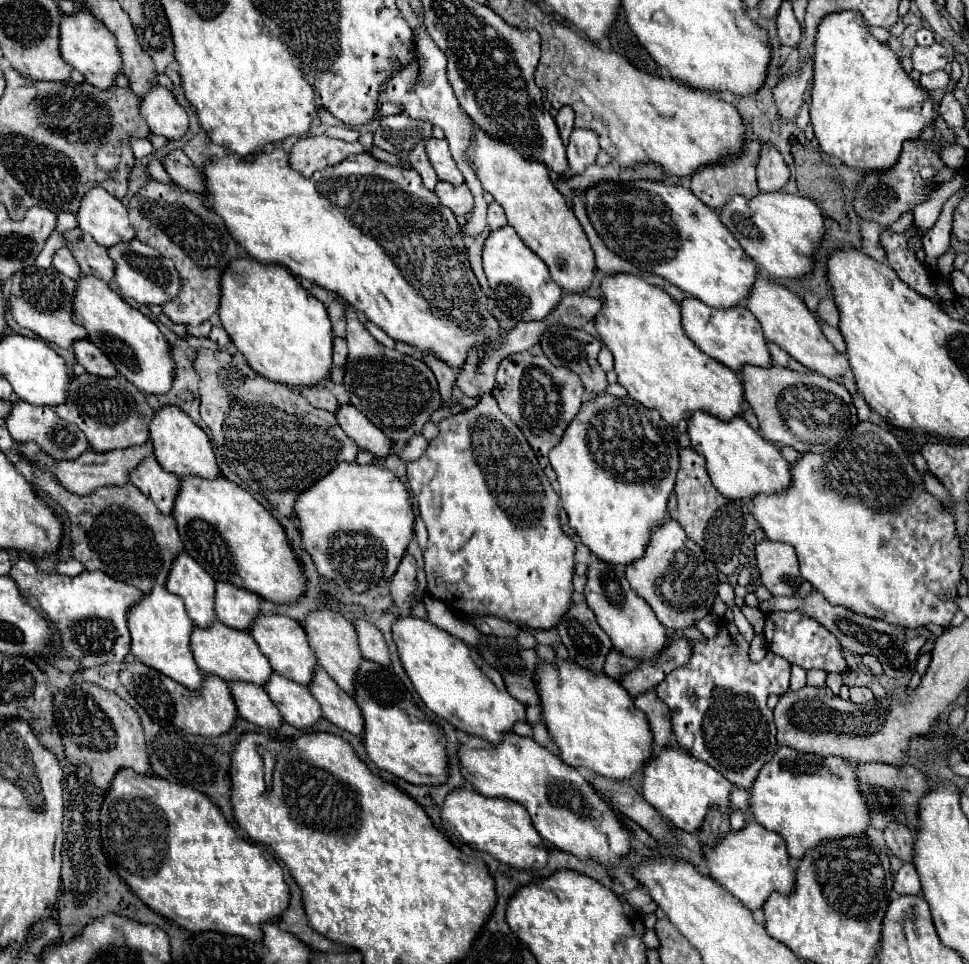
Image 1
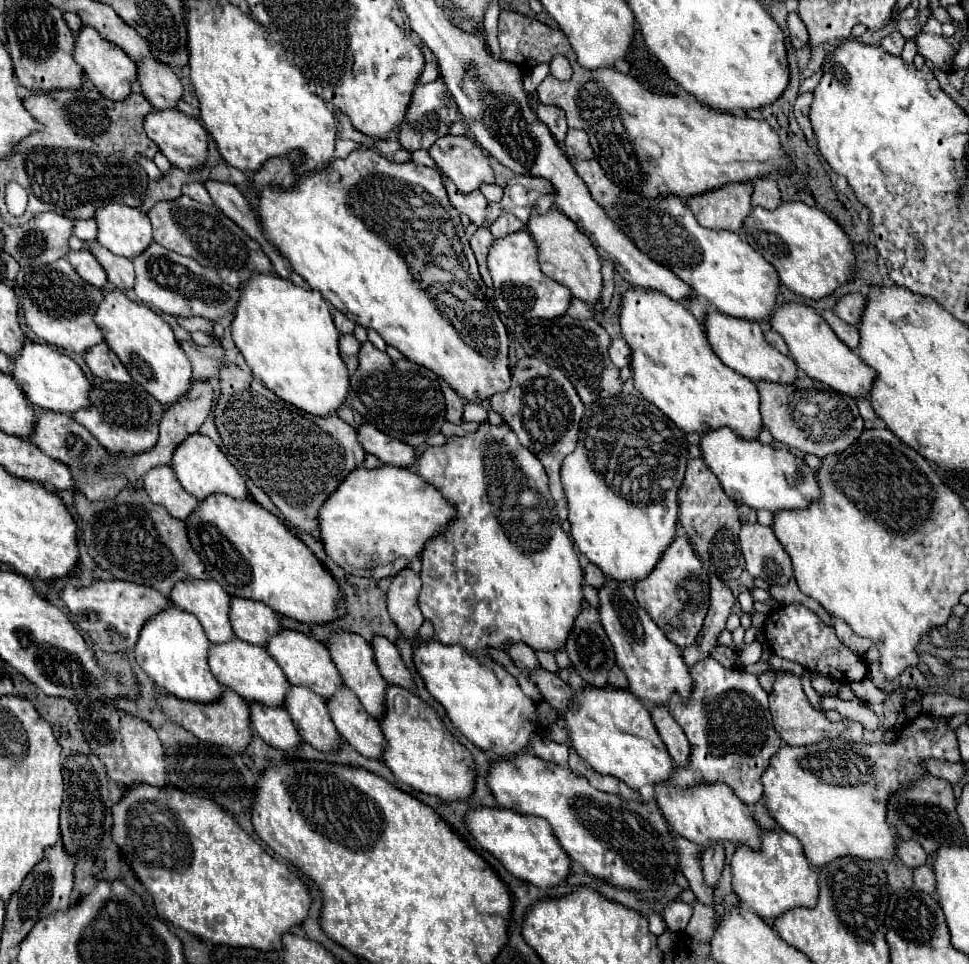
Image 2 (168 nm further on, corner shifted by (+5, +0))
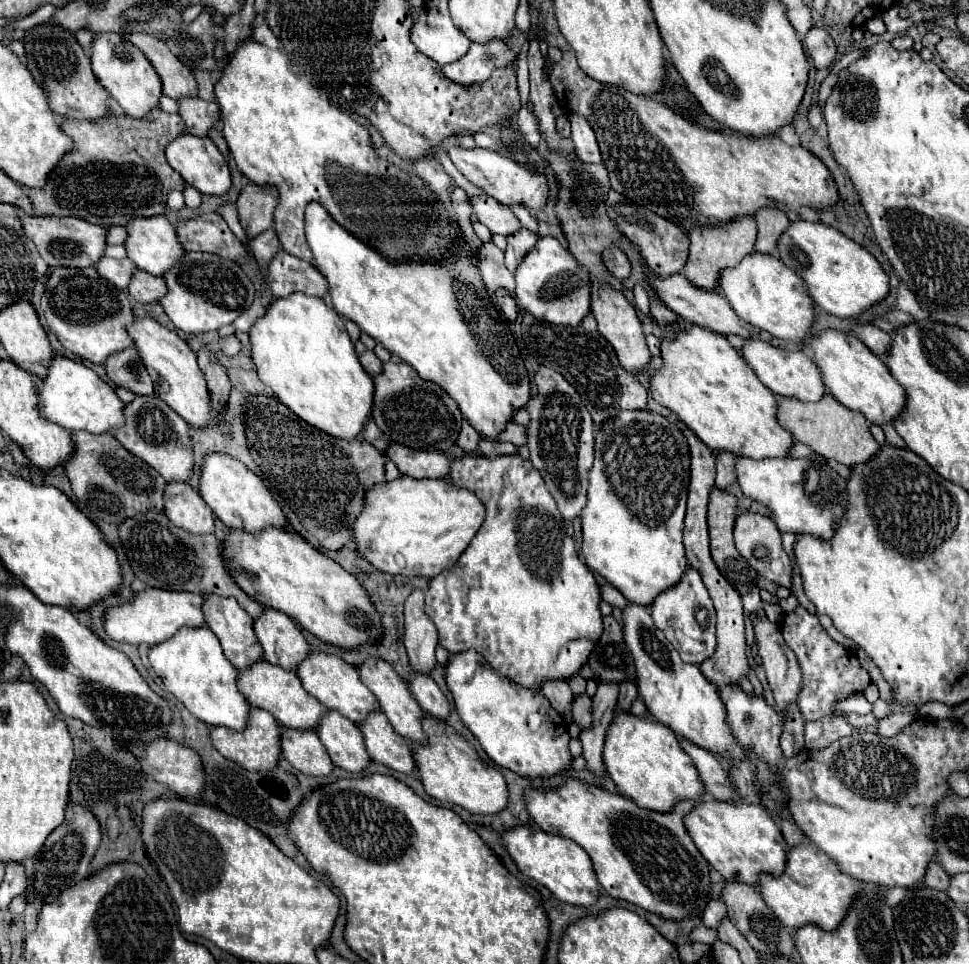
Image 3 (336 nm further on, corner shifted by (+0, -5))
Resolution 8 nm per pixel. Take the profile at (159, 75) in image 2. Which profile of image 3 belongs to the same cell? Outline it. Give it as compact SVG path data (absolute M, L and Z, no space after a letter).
M180 97L176 103L188 133L206 137L210 127L220 127L220 109L216 103L202 101L198 97Z

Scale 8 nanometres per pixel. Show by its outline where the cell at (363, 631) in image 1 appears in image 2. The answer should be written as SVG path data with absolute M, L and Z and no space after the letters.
M375 636L373 638L373 652L375 652L377 666L381 668L381 674L385 676L385 680L389 684L395 684L395 686L415 692L413 674L409 672L409 668L401 660L401 654L393 642L389 642L383 636Z

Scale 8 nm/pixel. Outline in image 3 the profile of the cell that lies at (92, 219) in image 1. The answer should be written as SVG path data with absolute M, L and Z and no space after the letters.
M164 215L138 217L126 225L126 233L124 247L128 259L146 273L160 277L184 253L176 239L174 225L170 225Z

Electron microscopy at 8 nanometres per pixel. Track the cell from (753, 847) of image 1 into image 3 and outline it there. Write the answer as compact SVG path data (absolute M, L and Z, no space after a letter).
M804 841L788 851L786 869L782 875L774 877L770 873L760 873L756 887L784 927L798 929L806 923L816 923L824 931L832 931L846 915L846 909L856 897L860 883L856 879L850 879L850 875L842 873L836 863L814 843Z

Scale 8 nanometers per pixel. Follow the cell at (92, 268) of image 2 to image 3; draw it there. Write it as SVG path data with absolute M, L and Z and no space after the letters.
M102 257L102 261L98 261L98 265L94 265L98 269L98 275L106 281L110 281L112 285L118 285L120 289L124 289L132 277L132 273L136 271L134 263L130 259L110 259L110 257Z

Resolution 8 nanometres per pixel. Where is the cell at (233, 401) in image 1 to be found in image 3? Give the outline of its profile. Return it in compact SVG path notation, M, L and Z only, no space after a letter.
M250 395L244 403L244 427L246 427L246 441L252 457L264 477L276 487L278 495L286 501L286 505L296 513L300 523L306 527L310 535L318 539L324 549L340 549L352 539L350 525L362 511L362 497L366 489L376 483L384 483L384 461L386 457L374 449L368 441L356 437L352 441L344 441L332 437L316 427L310 427L298 415L294 415L286 405L282 405L276 397L270 395Z

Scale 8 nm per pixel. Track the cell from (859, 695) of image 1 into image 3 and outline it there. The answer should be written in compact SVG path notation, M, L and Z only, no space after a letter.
M850 713L850 715L848 715L848 723L850 723L852 727L860 729L860 727L866 727L866 725L874 725L876 721L874 721L874 717L872 717L872 715L860 715L860 713Z

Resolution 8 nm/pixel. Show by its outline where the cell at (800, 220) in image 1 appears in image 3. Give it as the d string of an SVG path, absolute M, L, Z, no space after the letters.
M792 219L790 227L780 237L776 253L786 267L794 269L794 273L804 279L814 305L822 307L830 315L844 319L856 317L888 293L888 275L882 271L880 263L864 247L848 239L832 225Z

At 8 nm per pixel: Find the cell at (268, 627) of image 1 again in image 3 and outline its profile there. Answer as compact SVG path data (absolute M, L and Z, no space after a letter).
M308 653L308 657L304 661L298 663L296 667L296 675L300 677L302 687L314 695L324 707L328 709L338 709L344 717L348 717L354 723L360 723L368 711L378 709L376 697L368 691L368 687L360 681L356 667L348 665L346 661L342 661L338 655L328 655L328 653Z

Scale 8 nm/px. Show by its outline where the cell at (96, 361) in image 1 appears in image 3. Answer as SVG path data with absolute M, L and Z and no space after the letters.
M134 347L116 351L106 359L106 375L124 389L130 389L136 395L152 395L152 381Z

